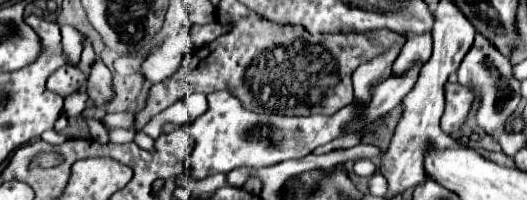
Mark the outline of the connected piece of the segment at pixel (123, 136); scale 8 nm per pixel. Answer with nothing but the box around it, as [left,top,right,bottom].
[107,128,135,144]

